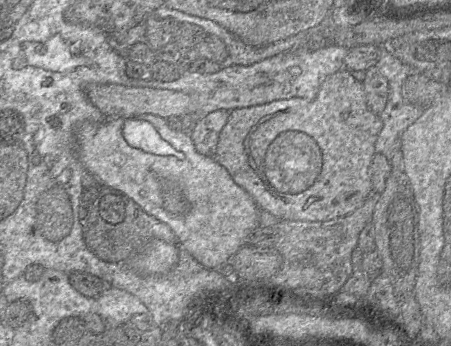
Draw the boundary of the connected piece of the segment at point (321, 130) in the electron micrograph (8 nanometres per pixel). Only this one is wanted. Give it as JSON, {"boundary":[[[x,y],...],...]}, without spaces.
{"boundary":[[[342,68],[325,79],[313,100],[294,97],[231,110],[227,122],[220,132],[214,158],[227,170],[233,181],[254,199],[261,210],[273,214],[280,220],[328,221],[351,214],[373,194],[370,167],[376,153],[375,142],[382,127],[383,122],[379,115],[374,114],[367,105],[363,84],[357,81],[349,70]]]}

